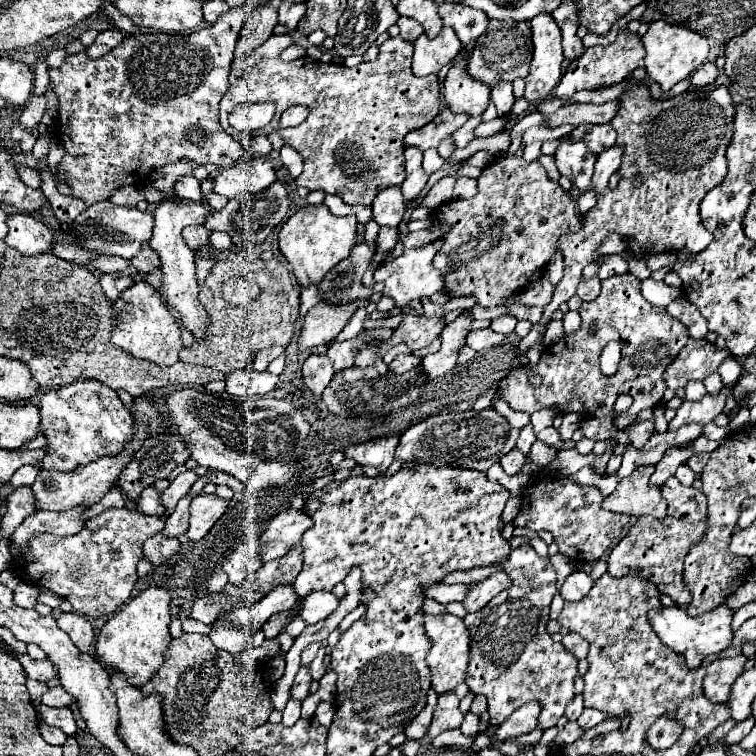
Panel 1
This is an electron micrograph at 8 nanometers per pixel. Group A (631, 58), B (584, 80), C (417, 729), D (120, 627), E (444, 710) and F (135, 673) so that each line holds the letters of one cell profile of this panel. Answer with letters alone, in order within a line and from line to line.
A B
C
D F
E

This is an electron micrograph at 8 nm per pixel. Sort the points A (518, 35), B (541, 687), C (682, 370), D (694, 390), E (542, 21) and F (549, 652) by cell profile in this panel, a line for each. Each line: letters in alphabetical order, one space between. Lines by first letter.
A
B F
C
D
E

